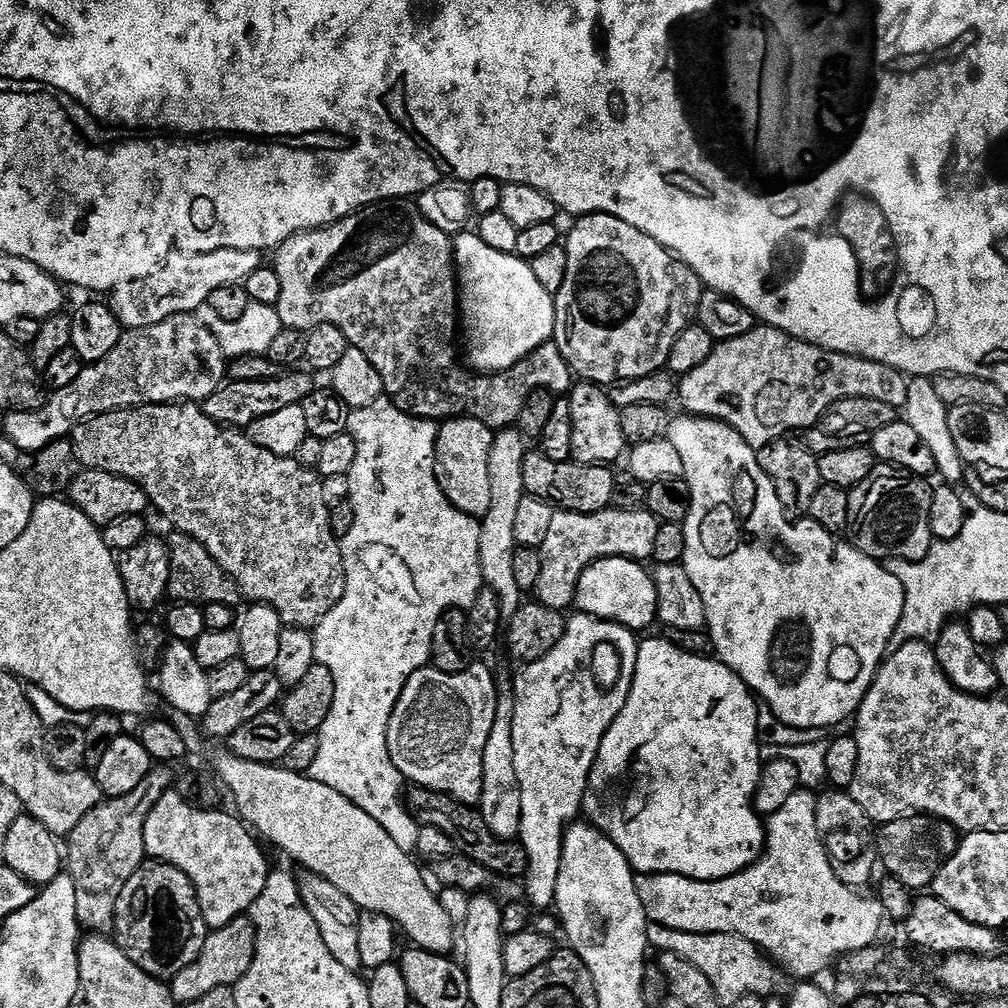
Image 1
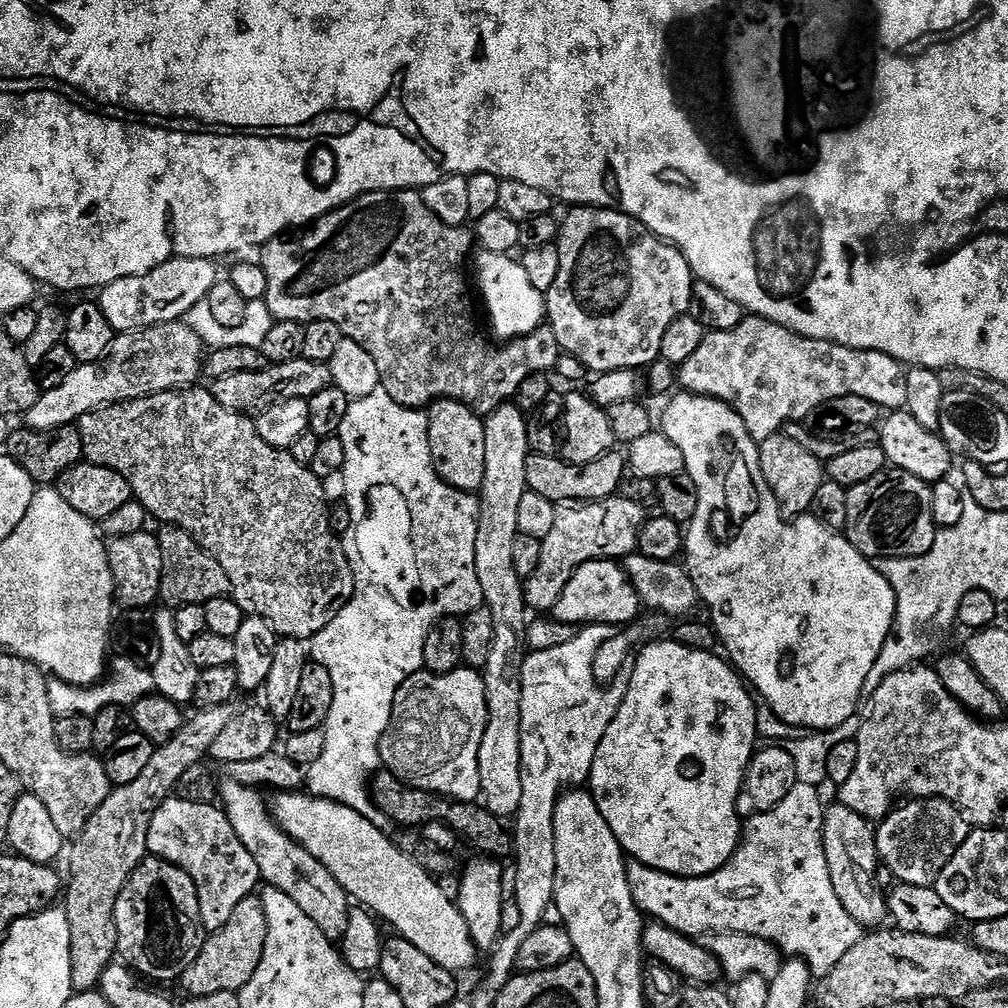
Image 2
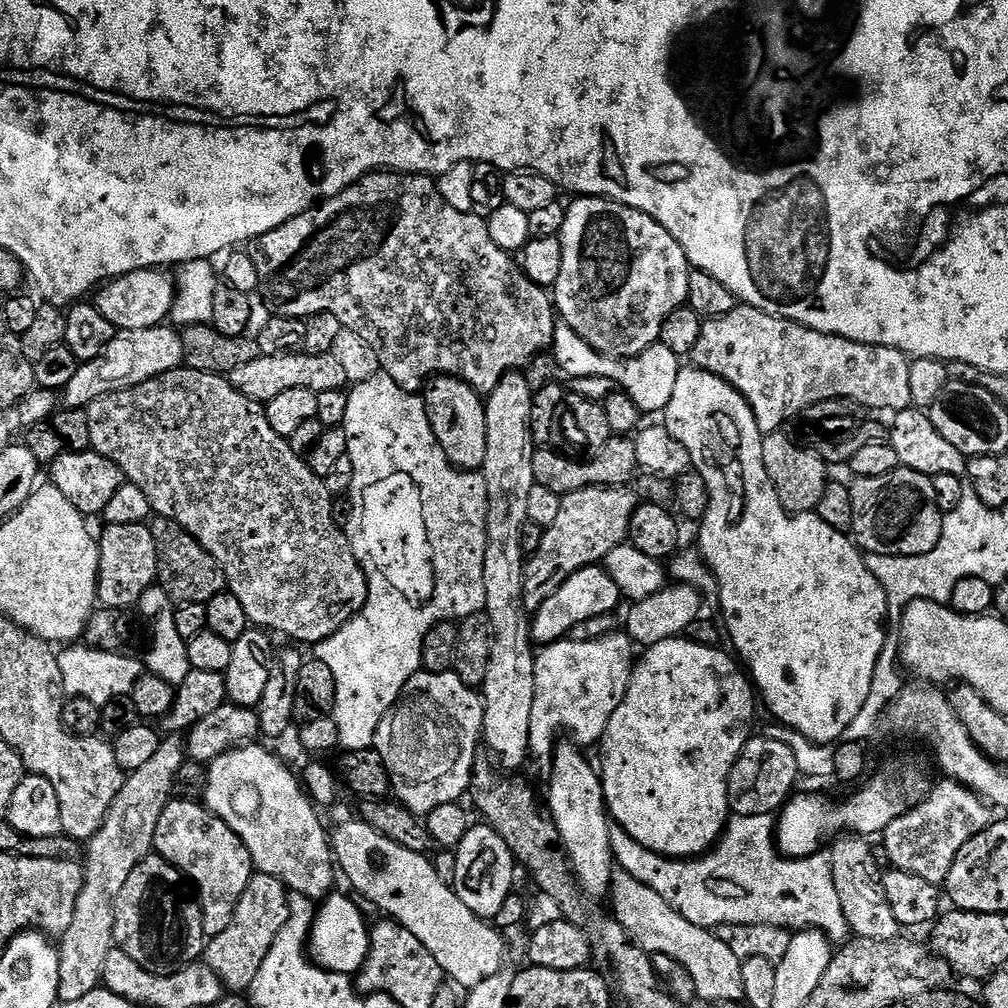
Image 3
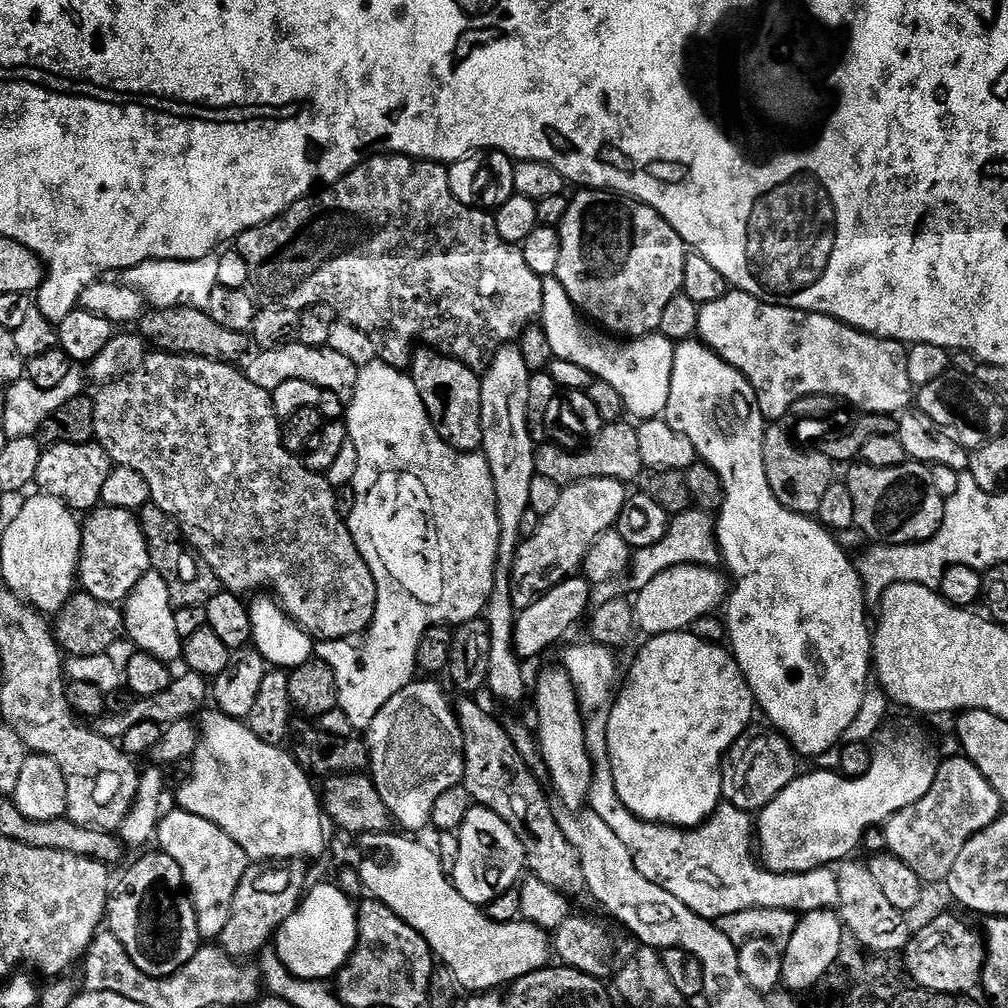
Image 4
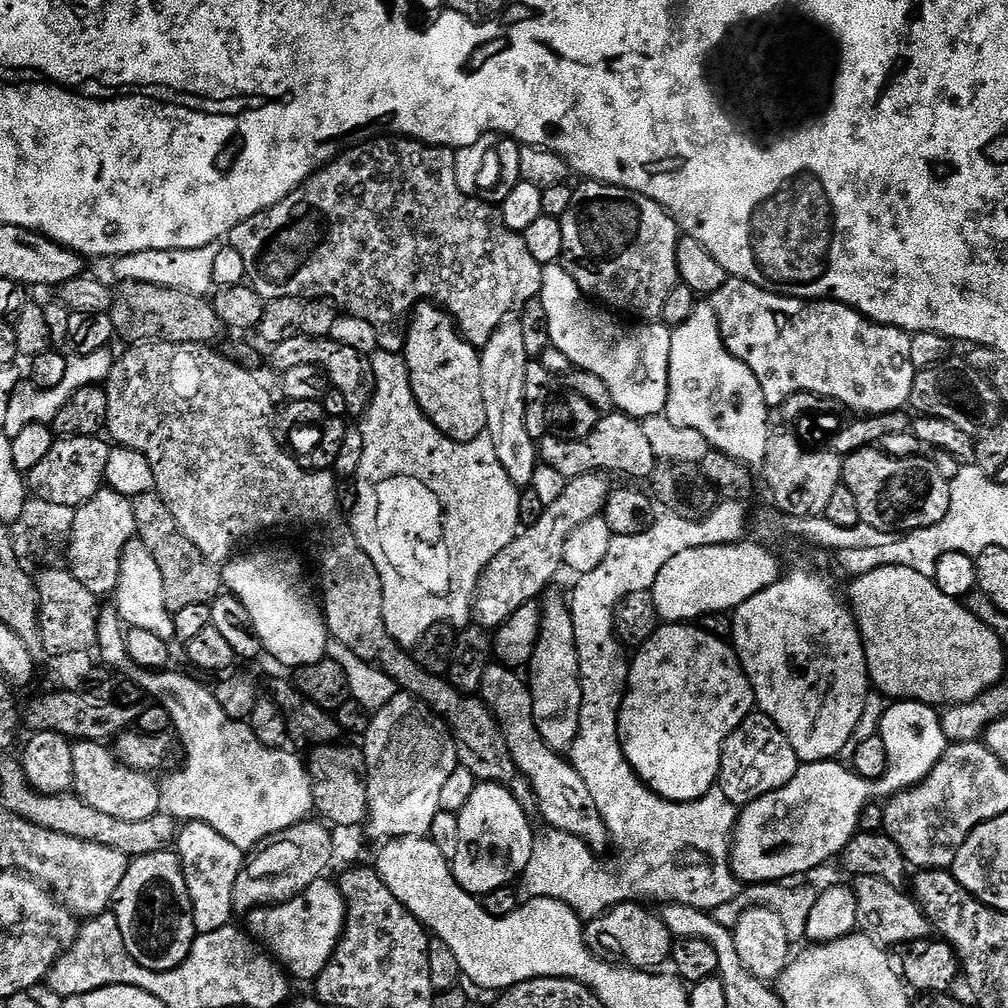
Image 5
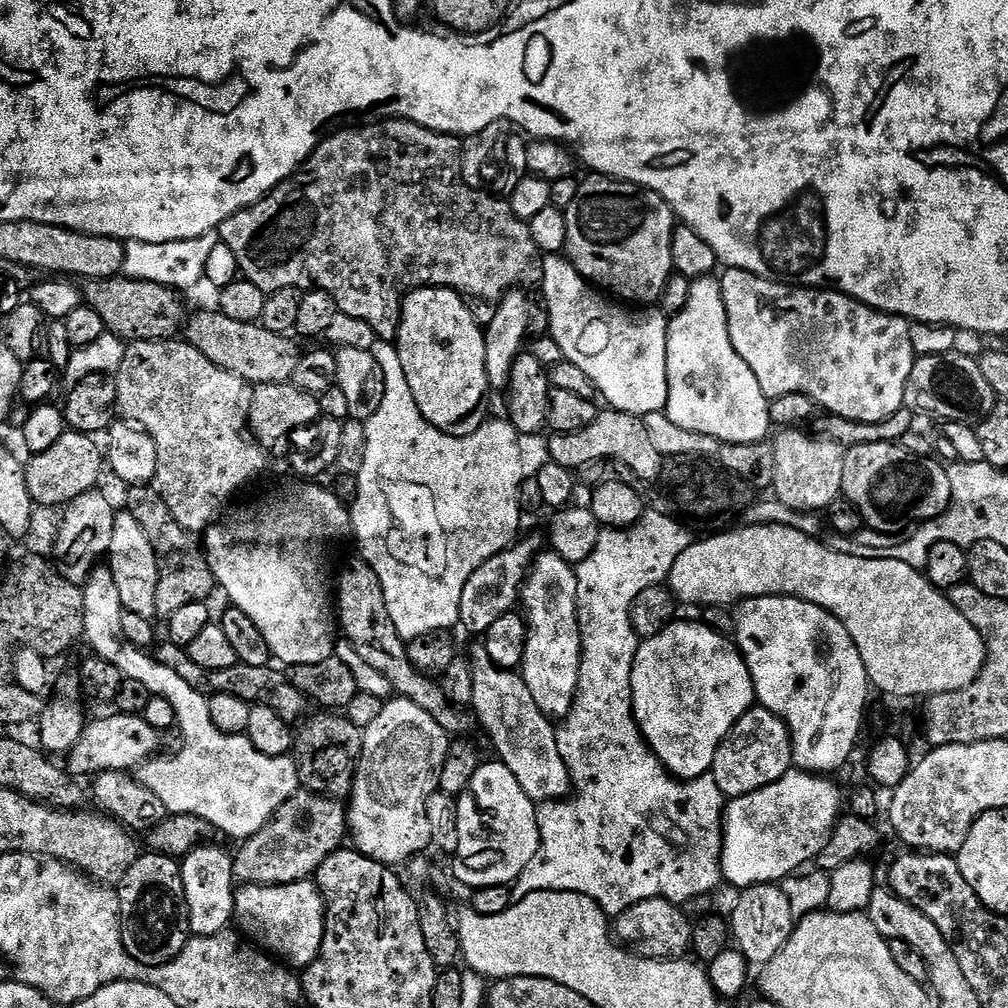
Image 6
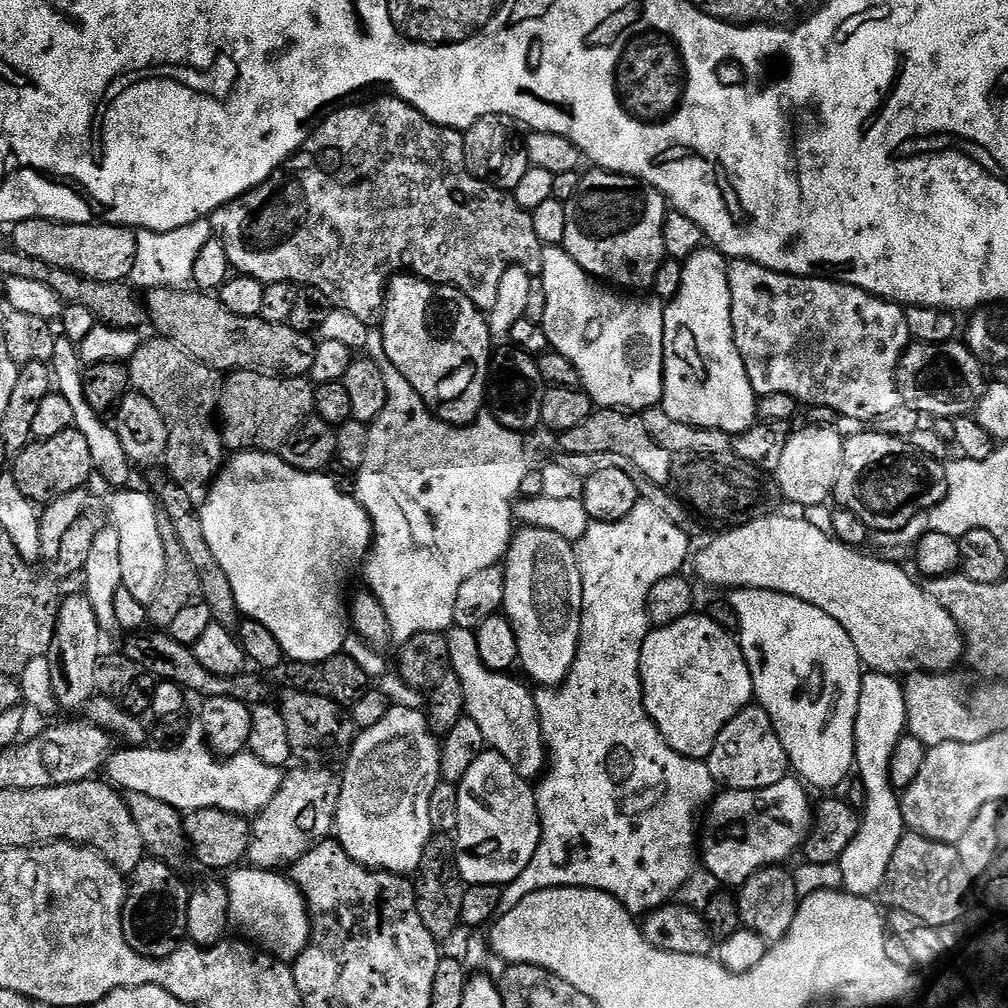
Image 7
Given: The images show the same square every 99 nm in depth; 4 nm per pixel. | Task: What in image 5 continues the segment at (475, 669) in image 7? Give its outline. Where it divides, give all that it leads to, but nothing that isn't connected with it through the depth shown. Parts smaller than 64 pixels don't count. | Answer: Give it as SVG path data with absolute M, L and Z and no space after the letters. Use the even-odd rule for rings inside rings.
M493 662L489 664L486 674L482 674L482 686L478 695L496 715L500 729L510 746L516 769L521 776L527 778L534 790L538 816L545 820L545 825L577 836L593 852L604 854L604 851L610 848L610 837L602 814L598 814L598 806L594 806L594 794L590 794L586 782L582 782L582 778L572 769L571 763L561 753L546 746L546 742L542 742L542 734L538 734L538 726L534 722L532 694L525 677L519 671Z

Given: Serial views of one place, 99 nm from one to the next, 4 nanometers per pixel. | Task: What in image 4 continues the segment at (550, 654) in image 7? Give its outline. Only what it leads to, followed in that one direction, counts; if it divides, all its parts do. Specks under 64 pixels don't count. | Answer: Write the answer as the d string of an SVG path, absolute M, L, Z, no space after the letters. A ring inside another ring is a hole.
M563 667L548 668L536 680L536 724L534 735L538 741L538 756L548 767L552 779L551 791L565 808L580 810L588 804L588 791L592 785L592 755L586 746L585 713L580 703L580 693L570 674Z

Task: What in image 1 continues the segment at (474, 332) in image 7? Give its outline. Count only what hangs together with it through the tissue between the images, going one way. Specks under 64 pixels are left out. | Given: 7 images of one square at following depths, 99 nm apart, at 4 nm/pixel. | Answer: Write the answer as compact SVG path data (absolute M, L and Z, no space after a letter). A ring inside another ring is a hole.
M454 416L439 425L436 434L436 477L449 502L467 516L483 518L486 510L490 510L490 446L493 439L493 429L469 416Z

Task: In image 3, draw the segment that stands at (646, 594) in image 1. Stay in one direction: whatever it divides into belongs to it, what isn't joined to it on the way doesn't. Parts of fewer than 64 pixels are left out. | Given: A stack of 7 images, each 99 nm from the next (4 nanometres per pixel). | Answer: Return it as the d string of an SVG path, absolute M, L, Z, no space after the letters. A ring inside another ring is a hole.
M600 566L579 568L561 584L564 585L560 589L557 587L543 597L545 600L541 602L536 617L533 620L531 617L530 636L535 643L537 640L537 645L545 646L554 643L556 640L563 640L569 635L572 628L595 616L607 616L615 613L615 608L622 603L620 592L613 586L612 579L608 576L607 571Z

